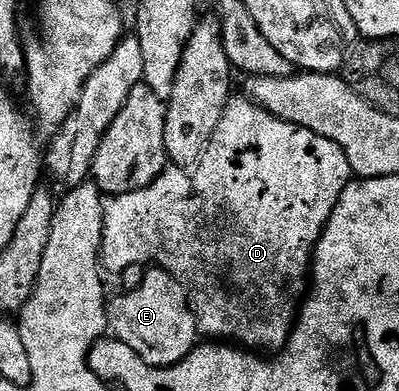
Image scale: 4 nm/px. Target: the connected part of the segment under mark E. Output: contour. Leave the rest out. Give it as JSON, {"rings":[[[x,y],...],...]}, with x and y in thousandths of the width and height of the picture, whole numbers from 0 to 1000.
{"rings":[[[378,688],[366,696],[343,739],[301,752],[301,765],[276,767],[268,785],[268,821],[273,847],[286,864],[303,870],[333,903],[343,903],[373,934],[386,939],[431,939],[449,928],[494,885],[494,829],[489,803],[479,795],[479,780],[469,770],[469,749],[456,729],[429,706],[421,693]]]}

